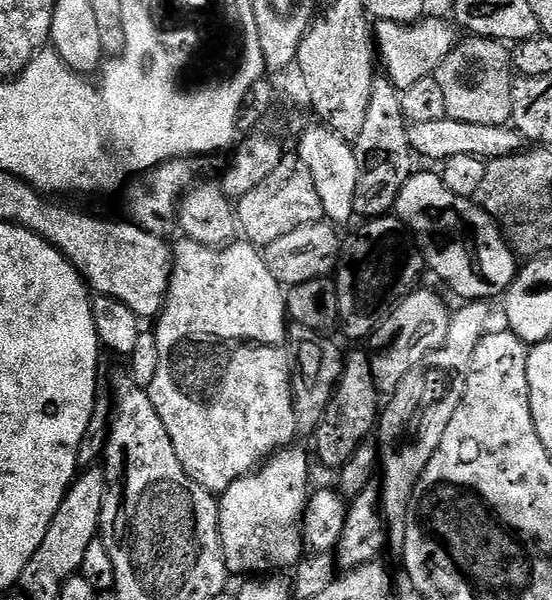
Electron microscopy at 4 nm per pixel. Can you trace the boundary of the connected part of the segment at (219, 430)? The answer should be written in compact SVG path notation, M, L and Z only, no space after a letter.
M181 238L178 241L178 244L176 245L174 243L171 248L173 253L173 277L169 280L169 289L165 295L165 305L161 308L161 315L156 317L155 320L155 325L157 324L157 328L155 327L155 335L157 337L157 345L159 346L159 366L155 370L155 379L151 382L151 386L147 391L151 398L151 403L155 405L155 410L158 412L161 421L163 421L163 426L167 426L167 435L171 438L171 446L175 446L175 454L179 458L179 462L183 466L185 473L199 486L206 488L207 491L220 494L229 489L231 482L248 476L250 472L264 464L274 452L279 452L282 448L290 447L294 443L293 436L296 437L298 435L297 419L295 418L295 410L293 409L293 372L291 371L291 341L289 339L290 325L287 323L287 309L285 306L287 292L283 285L271 275L271 270L267 270L265 257L262 249L258 245L248 242L234 242L226 244L224 248L208 248L194 240Z

